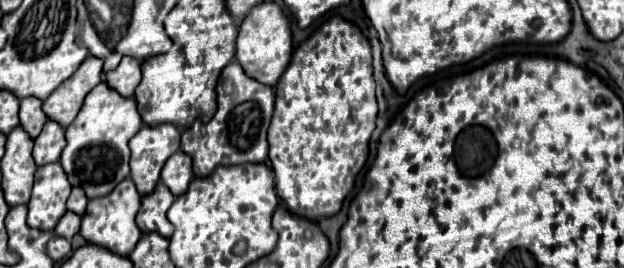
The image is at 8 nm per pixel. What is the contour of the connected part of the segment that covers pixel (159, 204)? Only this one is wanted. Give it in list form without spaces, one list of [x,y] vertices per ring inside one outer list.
[[[159,182],[151,194],[143,196],[141,210],[137,214],[137,226],[141,232],[157,232],[169,238],[173,234],[173,224],[167,220],[167,210],[173,200],[175,196],[163,182]]]

